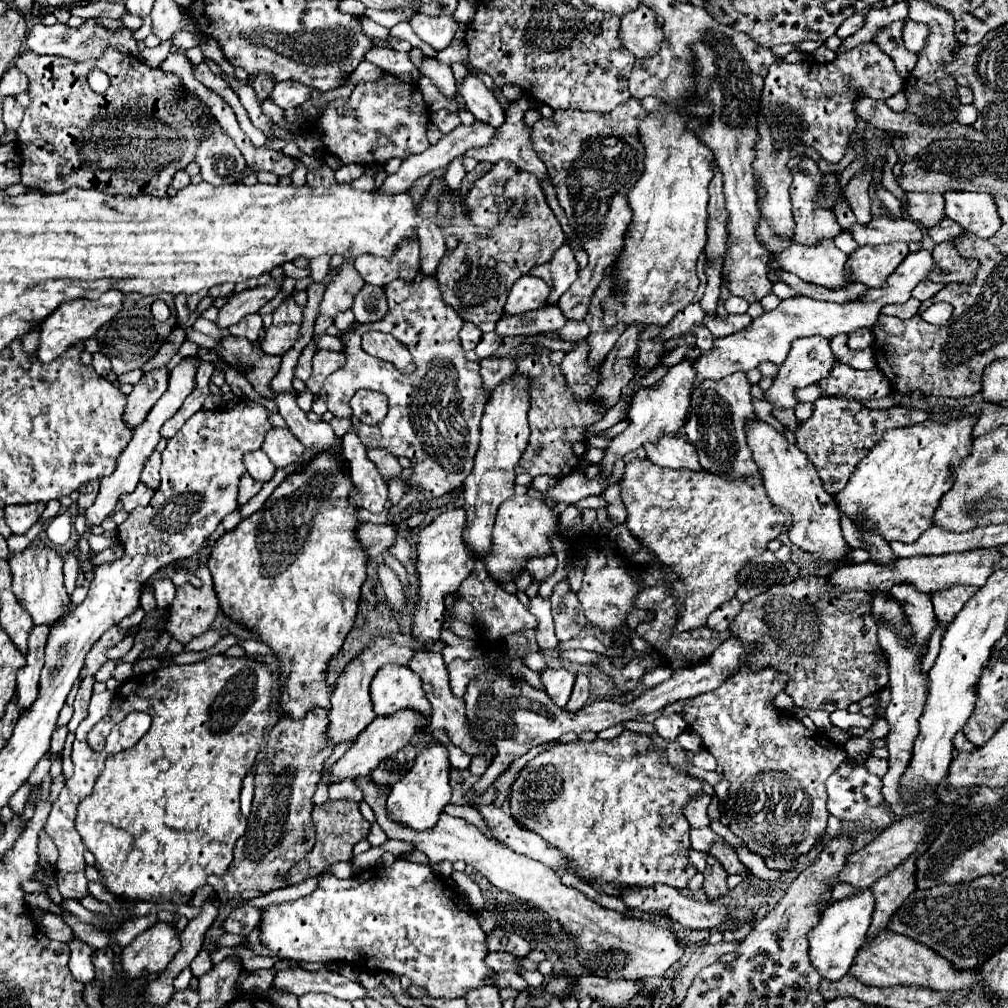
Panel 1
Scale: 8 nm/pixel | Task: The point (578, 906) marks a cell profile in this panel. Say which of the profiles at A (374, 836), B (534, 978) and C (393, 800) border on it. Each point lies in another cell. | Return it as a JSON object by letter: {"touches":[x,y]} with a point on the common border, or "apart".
{"A":{"touches":[382,829]},"B":"apart","C":{"touches":[403,824]}}

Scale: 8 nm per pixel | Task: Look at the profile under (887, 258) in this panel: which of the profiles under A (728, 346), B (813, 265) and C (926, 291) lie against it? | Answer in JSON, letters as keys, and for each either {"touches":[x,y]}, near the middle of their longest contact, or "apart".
{"A":{"touches":[890,274]},"B":{"touches":[847,268]},"C":"apart"}

